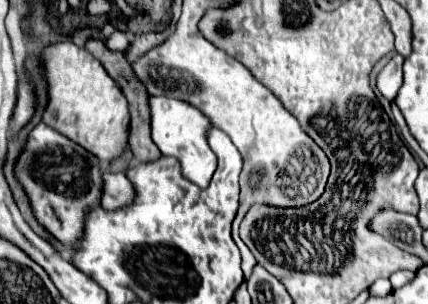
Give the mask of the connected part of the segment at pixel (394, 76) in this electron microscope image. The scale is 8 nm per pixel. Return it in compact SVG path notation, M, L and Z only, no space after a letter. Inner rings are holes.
M394 55L384 67L382 71L376 75L376 89L382 97L386 99L394 99L400 85L402 85L402 63L404 63L404 57L402 55Z

